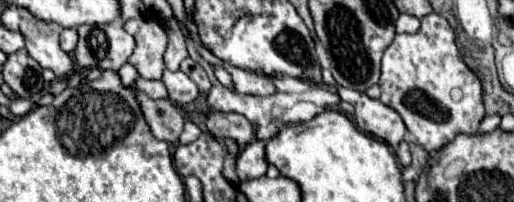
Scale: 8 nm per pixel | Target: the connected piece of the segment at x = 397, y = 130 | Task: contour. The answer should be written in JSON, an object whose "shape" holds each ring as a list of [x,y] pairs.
{"shape":[[[322,69],[322,83],[324,85],[334,85],[336,93],[340,95],[342,101],[350,101],[356,107],[354,119],[360,131],[374,135],[376,139],[388,143],[392,149],[398,147],[402,141],[406,127],[402,117],[388,105],[384,105],[378,99],[370,99],[364,93],[358,93],[354,89],[344,89],[342,85],[336,85],[332,73],[328,69]]]}

